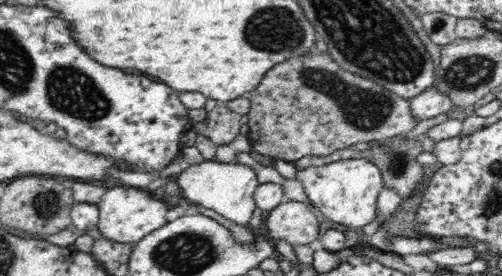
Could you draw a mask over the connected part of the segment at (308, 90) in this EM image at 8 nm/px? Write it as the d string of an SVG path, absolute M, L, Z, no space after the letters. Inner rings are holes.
M315 50L278 63L246 96L251 103L246 136L255 151L273 160L294 163L305 155L330 155L354 143L384 141L408 134L419 122L410 113L409 100L344 71L329 53Z

